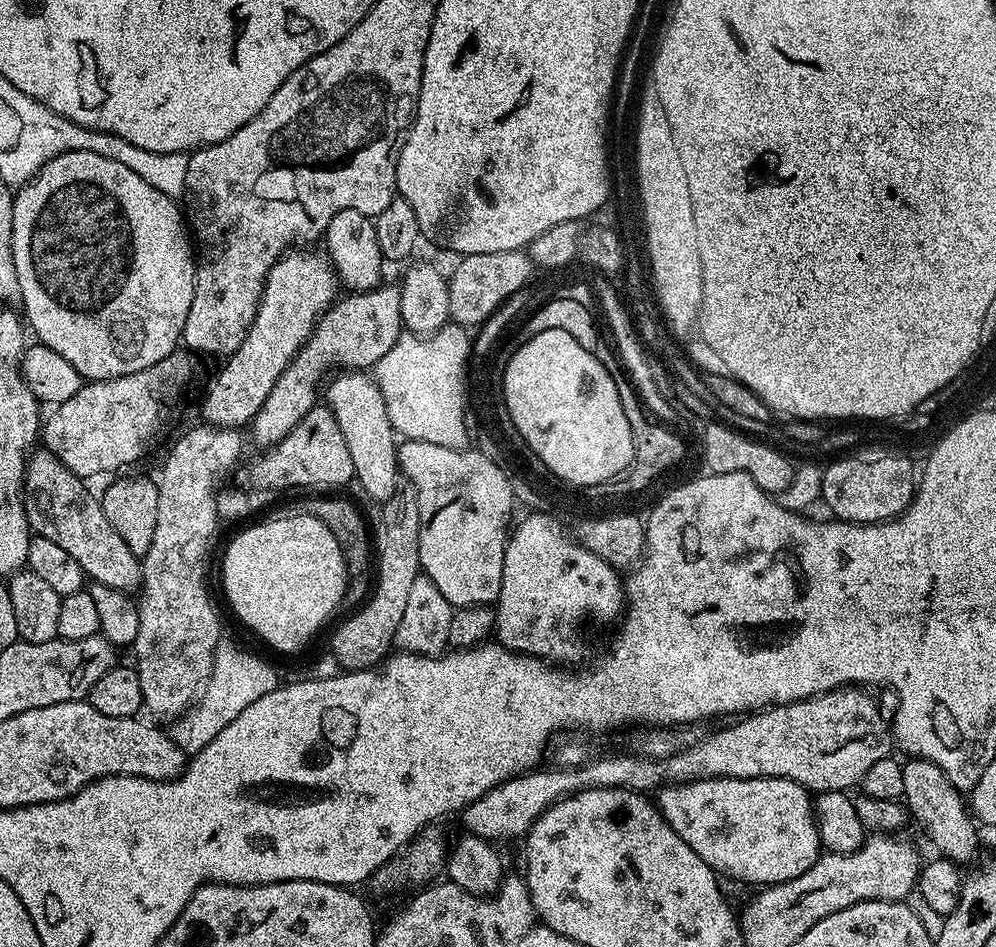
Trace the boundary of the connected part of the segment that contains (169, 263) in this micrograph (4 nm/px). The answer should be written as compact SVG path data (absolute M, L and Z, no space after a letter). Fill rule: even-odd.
M90 150L58 154L58 158L46 162L38 175L15 193L12 249L14 270L18 270L20 304L27 327L36 331L35 339L39 343L62 354L62 358L66 358L66 362L70 362L85 381L112 380L116 376L145 372L150 366L162 363L171 352L177 351L186 326L186 314L190 314L190 302L194 302L198 260L194 255L194 240L185 213L181 205L179 208L176 204L179 203L173 197L162 194L162 190L154 190L150 182L138 178L138 174L122 166L122 162L114 162L114 158L102 158L102 154L90 154Z

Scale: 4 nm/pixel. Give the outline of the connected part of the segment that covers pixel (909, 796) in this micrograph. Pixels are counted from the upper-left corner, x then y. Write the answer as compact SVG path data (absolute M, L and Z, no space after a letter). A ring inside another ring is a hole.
M908 758L903 761L902 786L904 787L903 803L906 805L911 819L920 823L928 840L937 848L941 857L947 858L957 865L964 866L967 860L976 856L976 847L980 840L976 837L978 824L966 807L965 797L948 780L946 773L934 762Z

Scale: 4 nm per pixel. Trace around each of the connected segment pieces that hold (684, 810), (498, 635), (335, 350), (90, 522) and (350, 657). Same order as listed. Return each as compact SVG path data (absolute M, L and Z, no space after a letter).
M719 776L713 780L691 780L689 784L665 786L659 789L658 796L660 796L660 800L658 799L659 810L666 818L666 822L670 822L670 826L676 831L678 838L682 838L682 842L686 842L686 846L690 846L690 850L694 850L694 854L698 854L698 858L702 858L702 862L706 862L721 877L733 876L736 880L745 880L748 884L756 884L755 886L781 884L790 878L798 878L798 874L810 870L810 866L814 866L814 862L819 860L822 855L813 797L807 788L803 788L801 784L793 780L774 778L773 776L746 778L745 780L742 778L722 778Z
M529 511L527 515L520 525L517 523L511 529L504 551L502 586L494 601L495 639L510 651L521 652L524 656L539 656L541 660L555 662L560 666L579 665L576 663L584 656L584 628L591 624L596 628L603 624L615 625L625 611L626 597L621 573L598 558L598 554L594 554L585 544L581 544L575 535L568 533L567 536L563 526L552 514L547 511Z
M395 283L387 284L370 292L345 295L345 300L337 299L317 320L316 329L308 335L307 342L300 347L300 352L286 366L286 370L282 370L278 382L274 382L274 390L270 390L270 398L262 402L262 410L258 410L251 422L252 440L260 450L267 450L286 438L286 434L290 434L303 416L318 404L316 391L320 383L322 388L329 373L336 369L375 369L382 354L388 354L390 346L398 342L402 334L400 289Z
M33 451L24 473L24 509L28 527L35 535L50 538L50 542L68 551L74 562L82 566L89 581L135 593L142 584L141 561L132 553L130 546L122 542L118 530L110 526L110 518L106 518L97 493L92 493L84 484L87 483L75 476L53 452Z
M401 483L392 497L379 505L380 521L374 524L374 560L380 563L380 577L371 589L366 603L351 613L349 620L344 620L332 636L331 655L344 670L372 670L393 651L396 642L396 631L402 622L402 613L410 595L410 586L416 576L421 575L420 567L420 515L418 514L418 494L410 483Z

